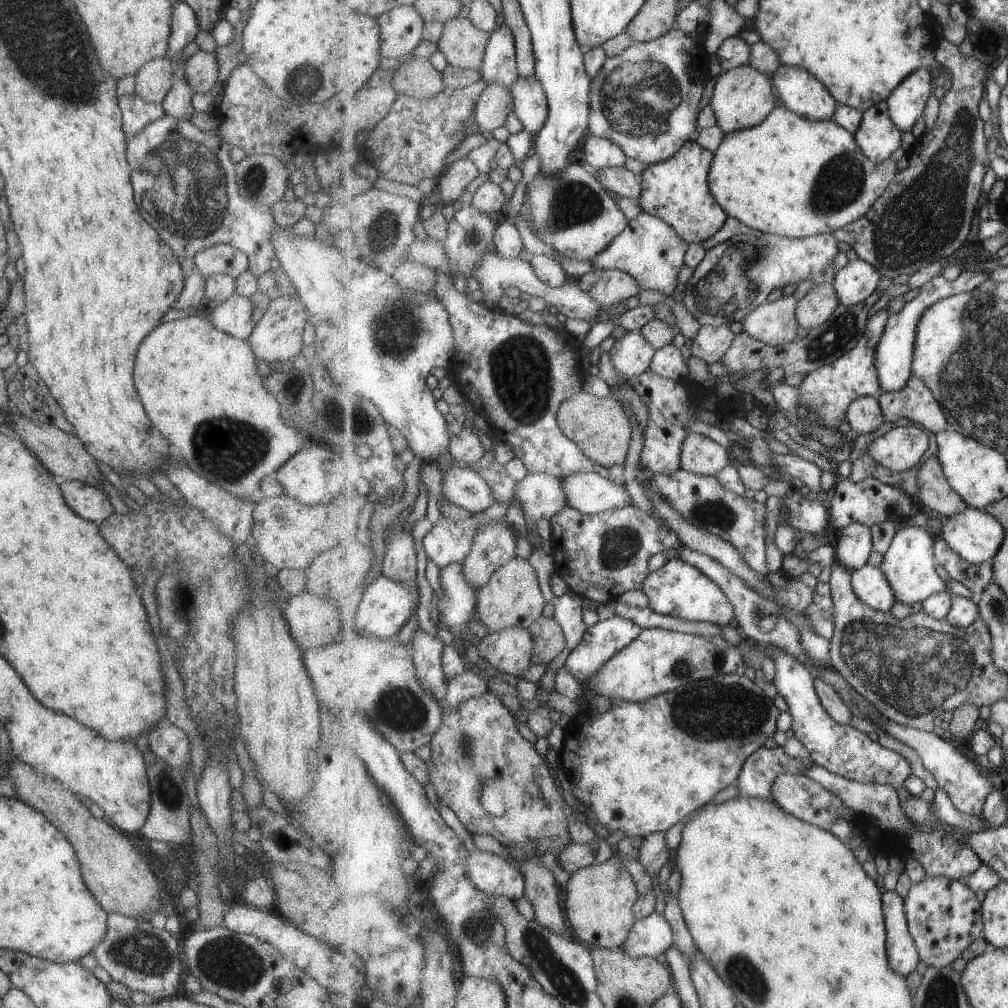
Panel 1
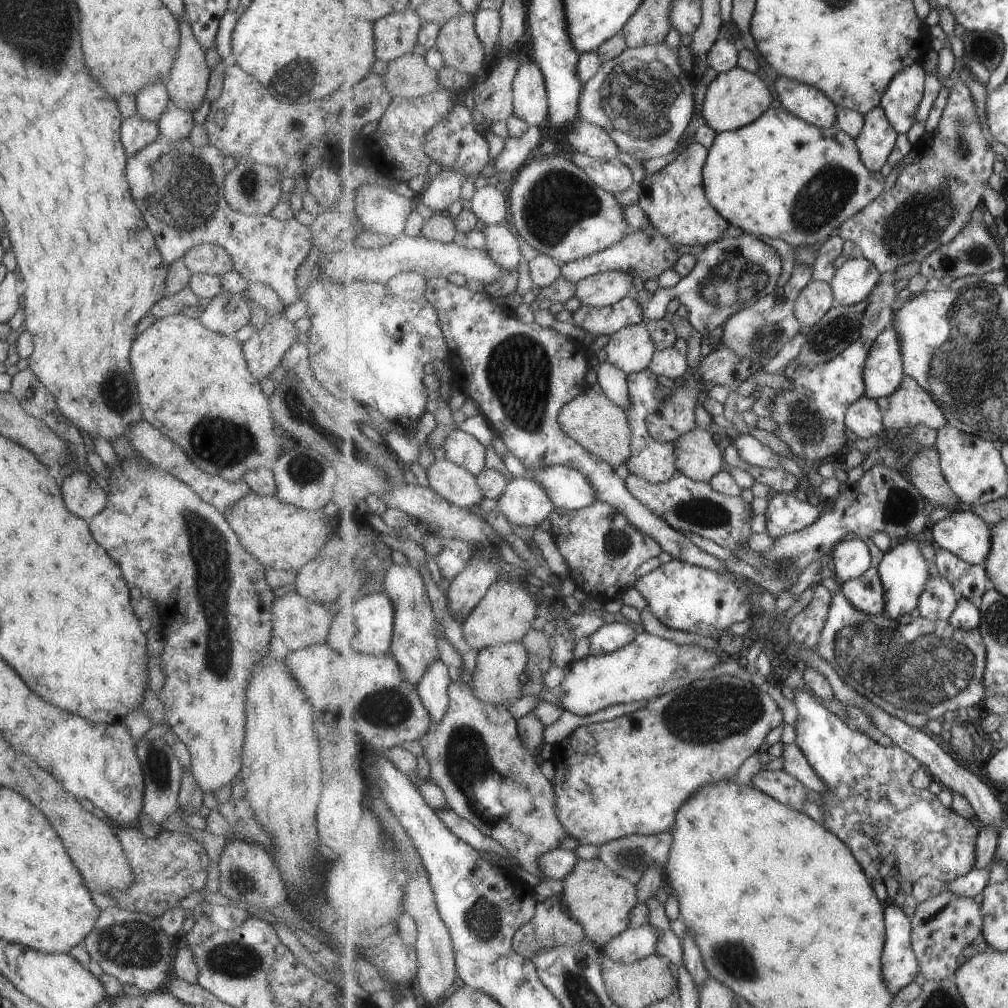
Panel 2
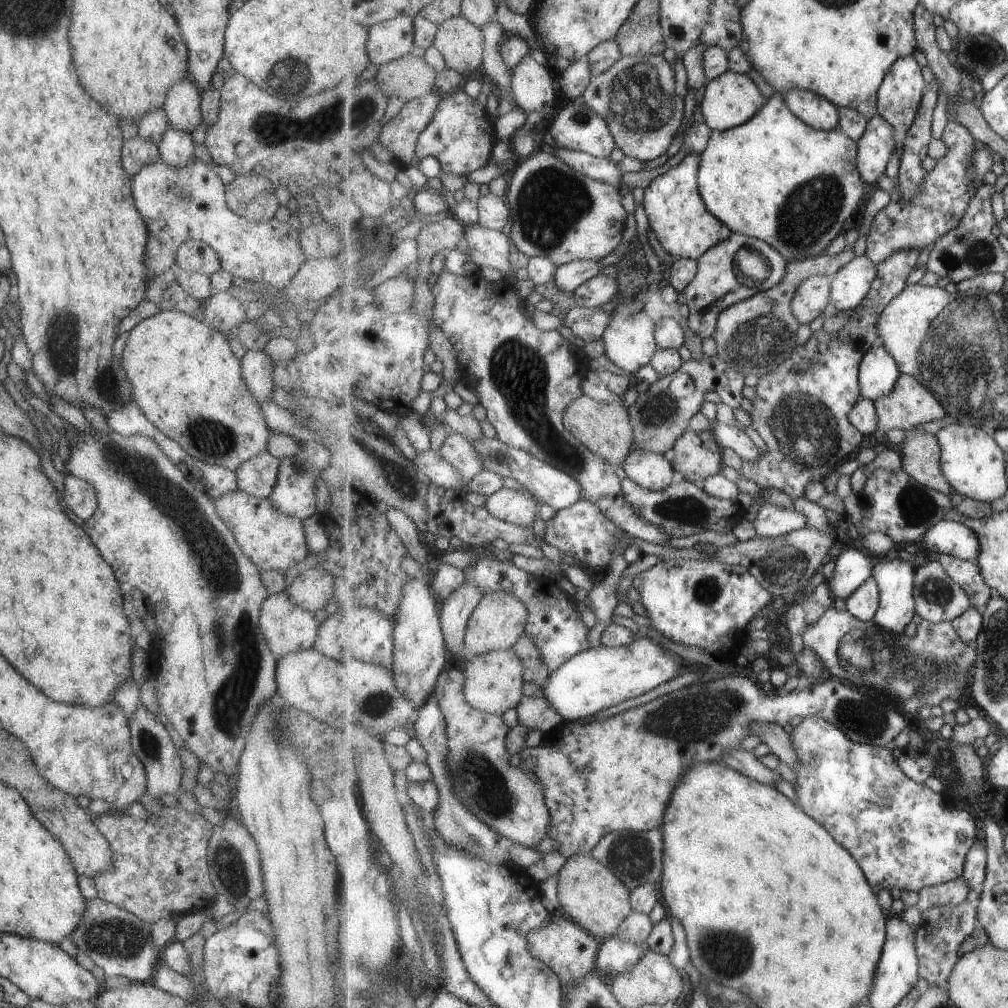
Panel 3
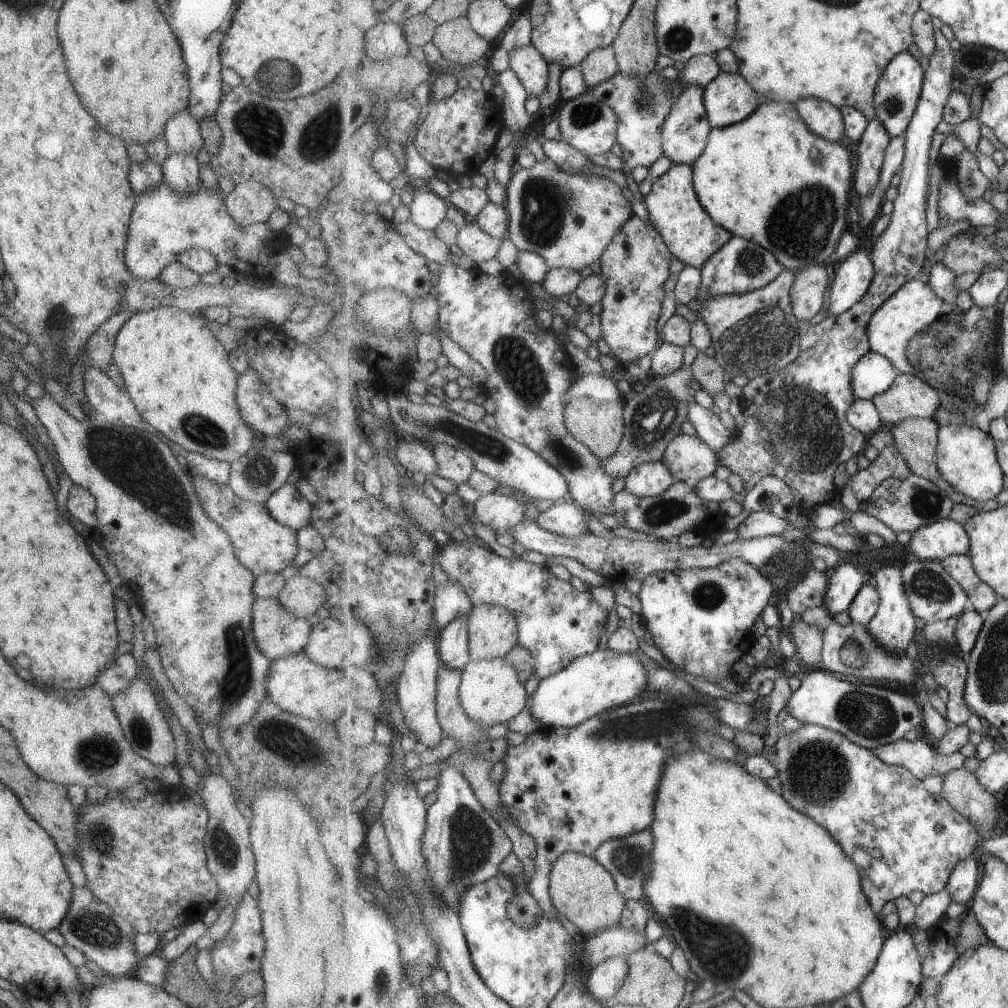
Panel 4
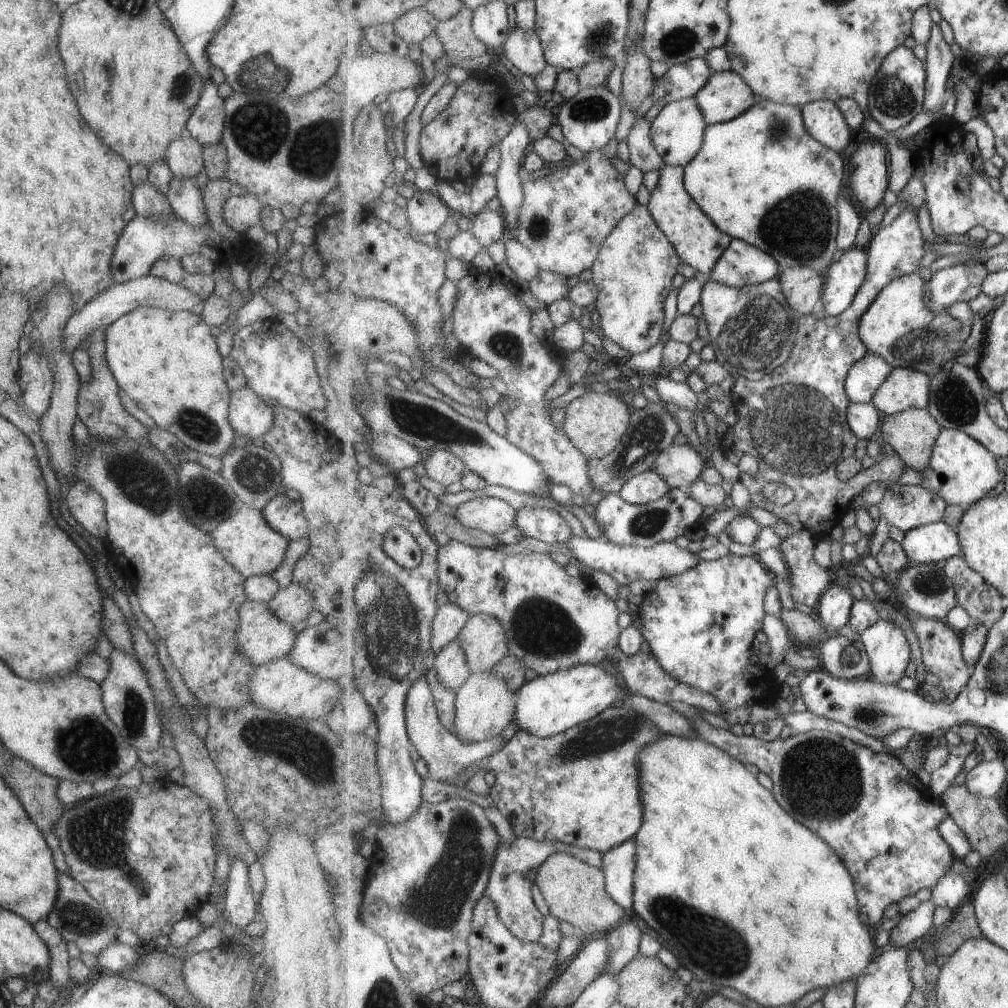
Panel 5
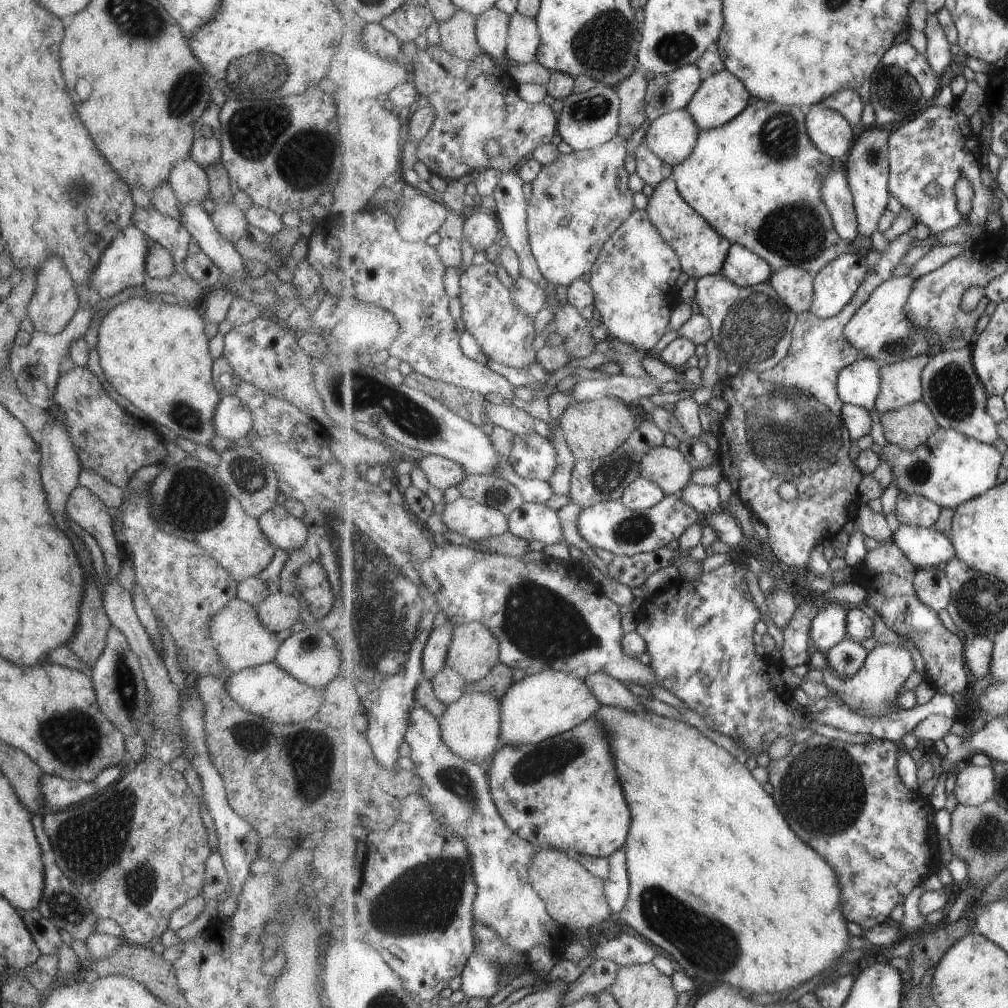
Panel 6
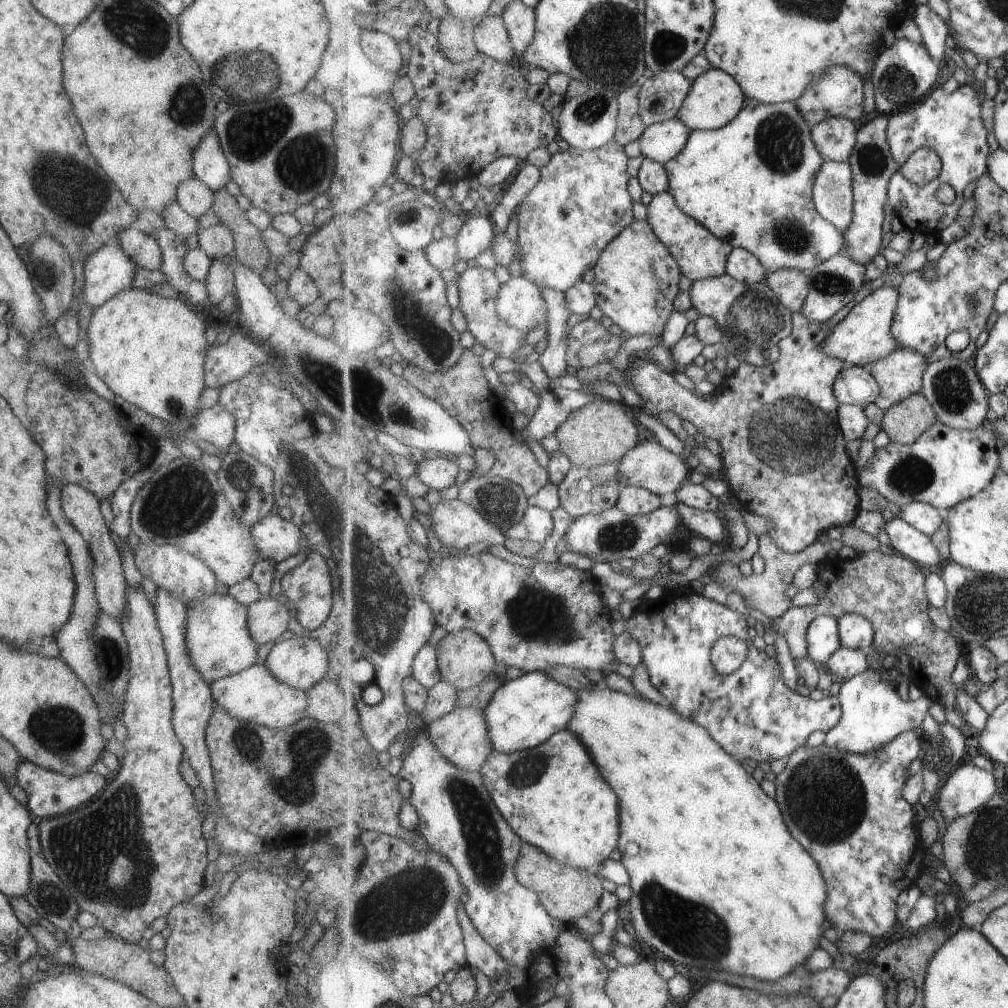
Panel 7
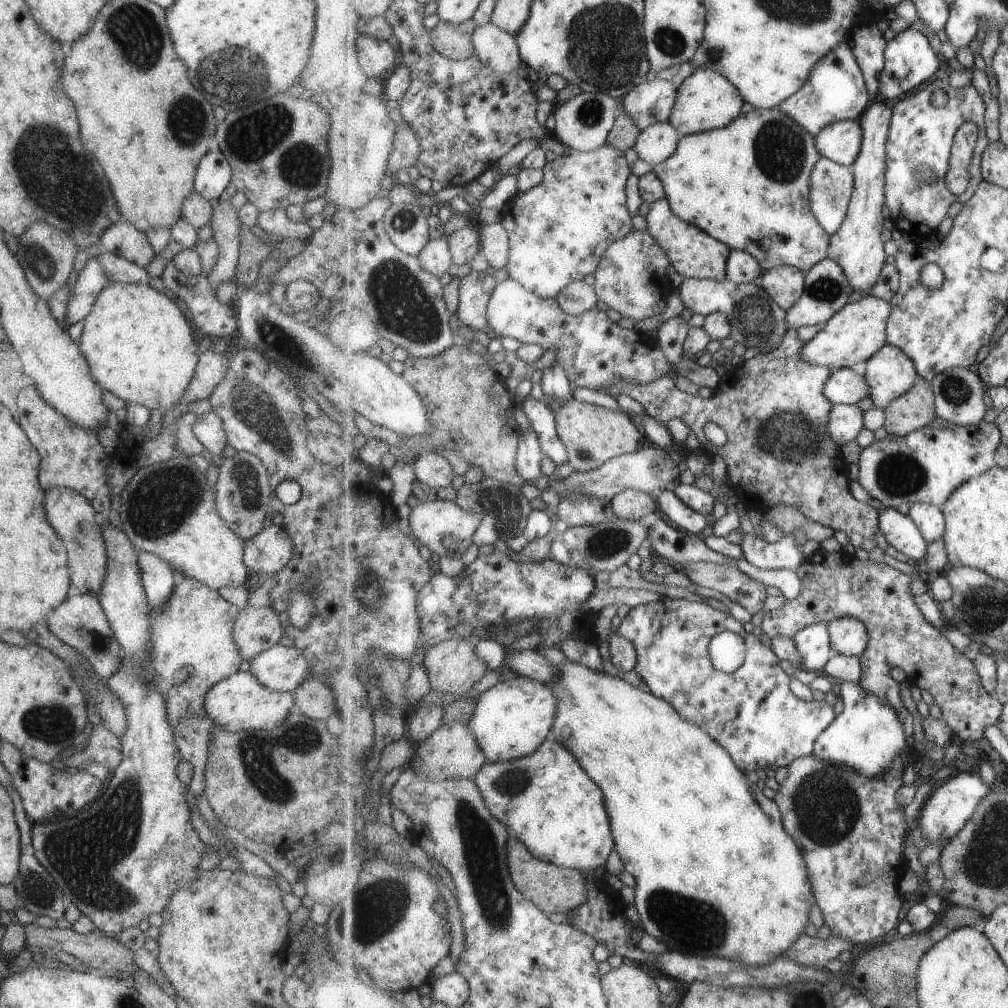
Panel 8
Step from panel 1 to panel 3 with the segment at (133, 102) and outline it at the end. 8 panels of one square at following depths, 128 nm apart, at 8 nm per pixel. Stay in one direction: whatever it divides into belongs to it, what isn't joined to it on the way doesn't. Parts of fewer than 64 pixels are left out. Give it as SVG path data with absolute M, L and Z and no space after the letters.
M137 136L125 138L123 148L121 148L121 158L123 158L123 168L129 176L137 174L145 164L155 162L158 159L158 146L151 144L151 140L143 140Z

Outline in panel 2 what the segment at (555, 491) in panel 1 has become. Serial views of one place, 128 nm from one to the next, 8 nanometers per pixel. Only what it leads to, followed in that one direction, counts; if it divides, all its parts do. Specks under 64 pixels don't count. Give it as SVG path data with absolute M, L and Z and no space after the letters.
M525 477L511 481L498 501L497 512L505 515L513 526L525 528L537 528L545 518L550 518L556 507L539 482Z

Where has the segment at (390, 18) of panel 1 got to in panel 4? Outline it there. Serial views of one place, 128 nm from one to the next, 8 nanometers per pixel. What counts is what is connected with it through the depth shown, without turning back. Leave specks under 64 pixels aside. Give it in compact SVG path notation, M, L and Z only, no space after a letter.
M387 21L366 31L367 57L372 61L407 56L409 47L401 23Z

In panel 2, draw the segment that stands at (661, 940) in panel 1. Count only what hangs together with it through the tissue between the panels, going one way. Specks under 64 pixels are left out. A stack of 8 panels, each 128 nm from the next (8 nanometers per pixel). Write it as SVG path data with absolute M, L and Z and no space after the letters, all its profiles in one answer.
M651 924L639 928L629 928L617 934L603 948L603 955L613 958L623 964L633 964L635 961L656 954L659 942L659 931Z

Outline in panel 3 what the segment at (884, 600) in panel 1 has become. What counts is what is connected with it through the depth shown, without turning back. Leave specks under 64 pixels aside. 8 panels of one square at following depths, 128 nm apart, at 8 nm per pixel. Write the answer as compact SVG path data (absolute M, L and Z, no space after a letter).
M875 575L845 601L846 609L862 621L873 621L880 606L880 588Z

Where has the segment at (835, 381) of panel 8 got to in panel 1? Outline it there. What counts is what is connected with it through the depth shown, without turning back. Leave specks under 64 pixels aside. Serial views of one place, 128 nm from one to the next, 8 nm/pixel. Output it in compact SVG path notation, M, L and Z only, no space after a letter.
M963 270L959 276L949 282L943 276L934 277L927 282L919 292L919 295L906 302L903 308L897 314L890 314L886 330L884 331L881 343L877 350L877 371L882 385L883 392L899 391L911 381L913 374L913 364L915 359L915 346L917 343L918 327L924 314L937 302L942 299L966 292L976 290L983 282L986 282L987 271L968 271Z

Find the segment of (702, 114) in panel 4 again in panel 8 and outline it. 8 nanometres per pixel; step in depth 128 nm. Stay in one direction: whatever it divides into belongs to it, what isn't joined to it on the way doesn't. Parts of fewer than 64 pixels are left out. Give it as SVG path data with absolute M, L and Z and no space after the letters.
M658 122L642 130L636 142L640 158L651 166L673 156L683 135L669 122Z

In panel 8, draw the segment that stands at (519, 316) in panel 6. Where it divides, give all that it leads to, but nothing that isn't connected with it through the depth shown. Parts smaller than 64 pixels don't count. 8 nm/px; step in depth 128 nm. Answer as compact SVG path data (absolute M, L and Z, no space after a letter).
M471 270L459 285L459 306L456 317L467 327L477 332L485 332L491 339L499 339L499 334L489 326L487 306L497 286L497 278L483 271Z

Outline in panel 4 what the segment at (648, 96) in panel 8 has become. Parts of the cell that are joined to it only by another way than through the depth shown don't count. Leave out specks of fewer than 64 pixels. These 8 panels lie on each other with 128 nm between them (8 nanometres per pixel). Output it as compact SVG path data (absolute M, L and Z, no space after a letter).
M717 53L698 55L685 63L683 70L678 74L678 79L683 88L687 86L706 87L721 72L721 66L717 62Z

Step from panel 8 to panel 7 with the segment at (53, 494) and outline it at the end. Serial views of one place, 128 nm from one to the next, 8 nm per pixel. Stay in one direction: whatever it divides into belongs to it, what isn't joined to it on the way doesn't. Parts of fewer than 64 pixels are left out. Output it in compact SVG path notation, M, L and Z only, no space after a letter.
M63 485L59 490L59 504L61 512L71 522L75 532L87 544L87 552L91 556L91 580L93 580L93 594L97 600L98 608L103 614L109 614L116 621L123 616L125 610L125 577L121 569L121 560L117 554L117 546L113 543L113 536L103 521L99 511L99 501L85 488L74 485Z

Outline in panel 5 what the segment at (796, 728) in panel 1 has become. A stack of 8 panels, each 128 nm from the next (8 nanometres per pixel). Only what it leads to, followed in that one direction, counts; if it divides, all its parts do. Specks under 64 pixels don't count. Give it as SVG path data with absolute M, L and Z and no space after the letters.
M706 721L693 722L700 739L721 748L741 763L756 765L768 775L774 782L772 792L783 809L825 838L836 854L841 854L855 880L862 920L872 929L883 920L889 904L902 902L919 890L930 889L932 892L951 872L956 856L939 832L939 824L950 816L950 811L942 796L933 794L894 754L879 755L849 738L828 731L811 730L793 733L786 740L762 742L753 735L737 736L729 729L715 728Z

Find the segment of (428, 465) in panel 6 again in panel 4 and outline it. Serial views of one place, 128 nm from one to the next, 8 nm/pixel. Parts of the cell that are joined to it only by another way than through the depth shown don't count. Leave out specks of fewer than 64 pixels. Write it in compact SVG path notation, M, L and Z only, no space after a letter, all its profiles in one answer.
M443 443L434 446L433 449L439 462L437 476L452 480L457 485L468 482L475 469L475 462L467 456L465 450Z

